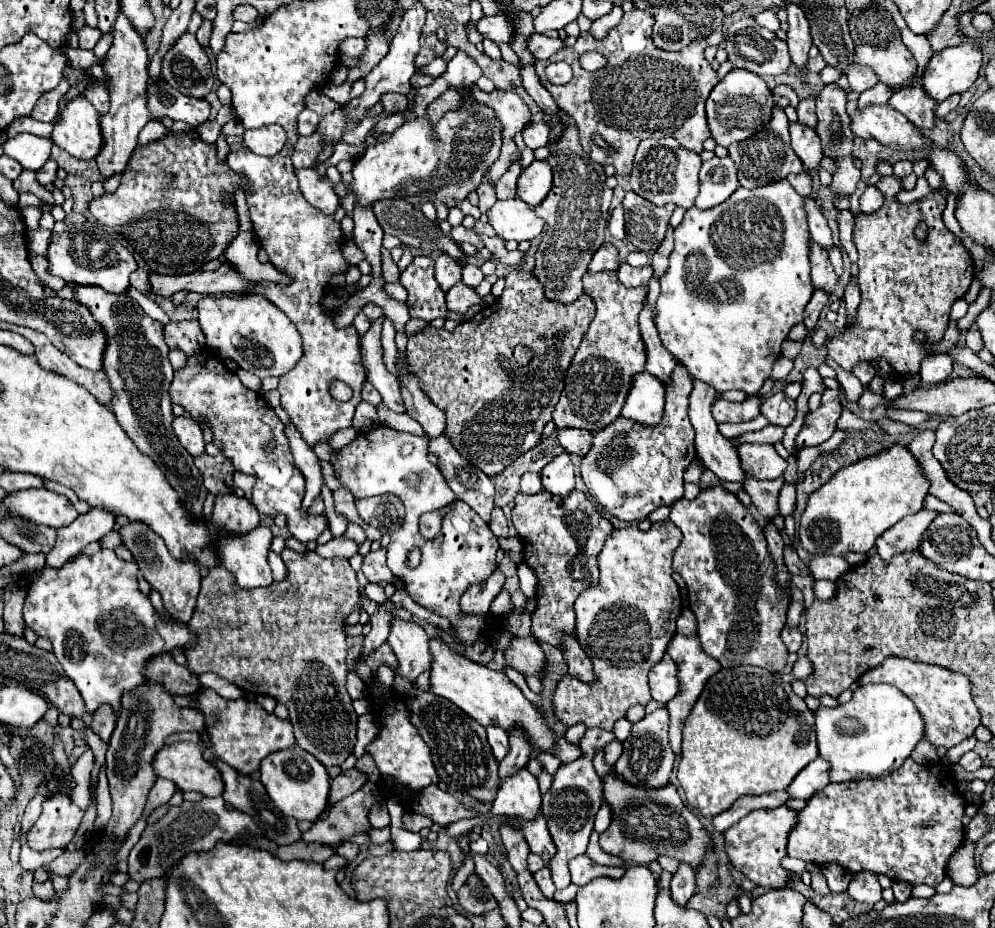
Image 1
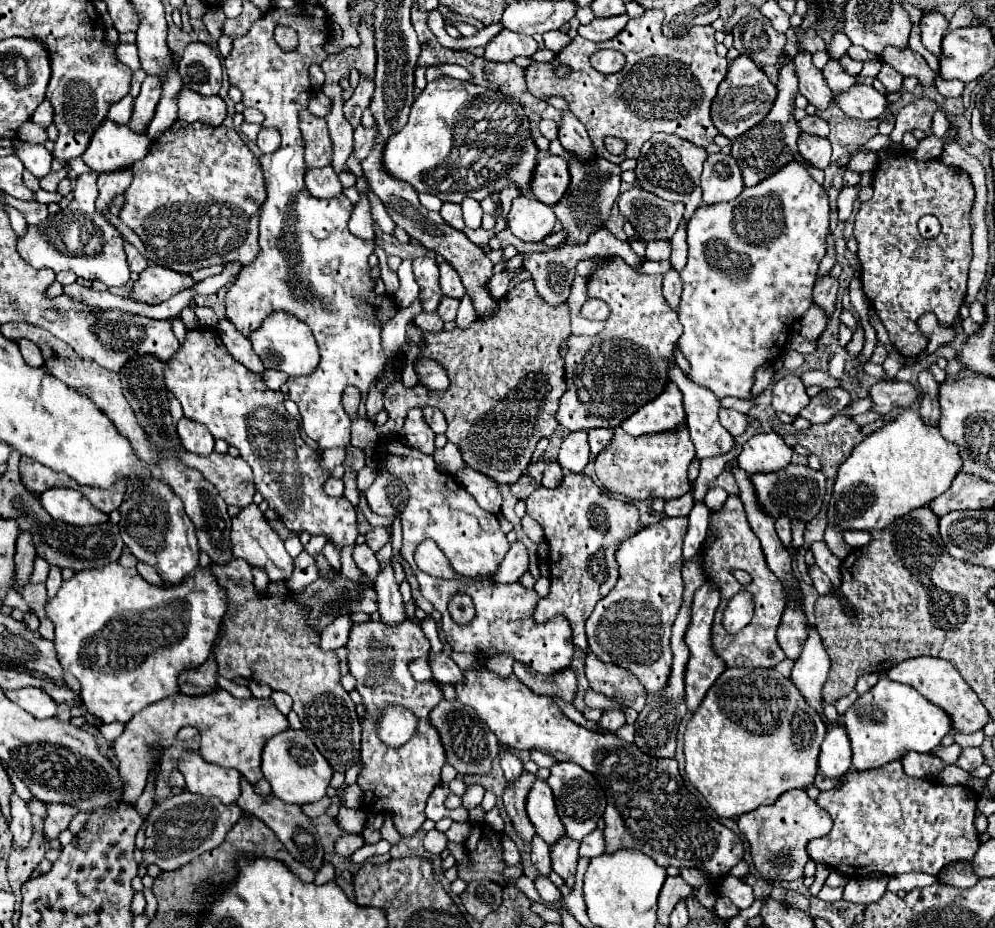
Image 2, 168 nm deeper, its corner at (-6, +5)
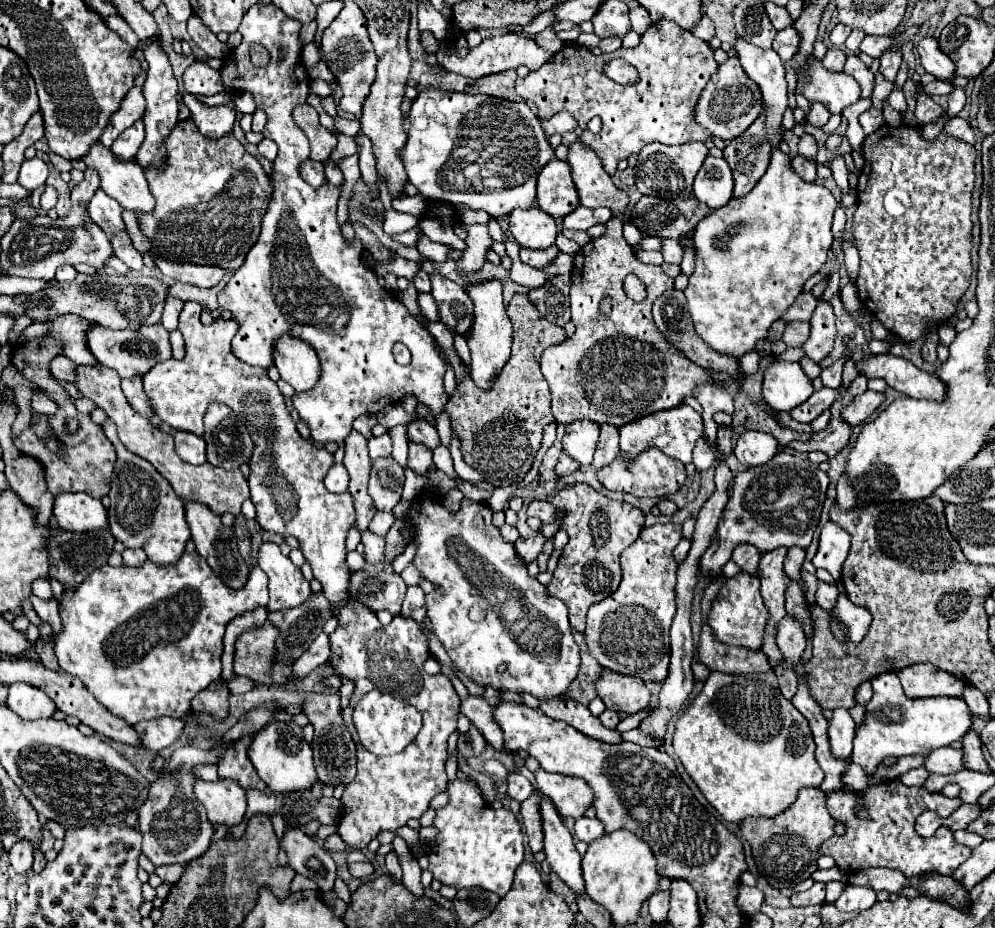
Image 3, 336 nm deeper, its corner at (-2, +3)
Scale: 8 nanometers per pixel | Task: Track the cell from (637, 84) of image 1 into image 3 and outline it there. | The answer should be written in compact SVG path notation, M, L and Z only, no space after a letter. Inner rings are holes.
M659 21L659 23L653 23L641 35L641 43L635 49L621 47L615 53L597 57L581 45L567 45L549 63L545 63L539 71L533 71L523 79L519 77L517 83L515 83L515 93L519 97L523 97L525 101L531 101L537 107L539 119L549 119L549 117L553 117L555 113L559 113L563 109L569 111L577 119L579 127L583 129L583 135L579 139L585 145L589 145L589 149L593 149L597 153L597 157L601 159L605 171L609 175L613 175L617 171L617 163L621 159L627 159L629 155L637 155L647 143L657 141L657 143L665 143L665 145L677 145L677 143L707 141L709 139L709 131L705 131L705 127L701 127L693 119L693 109L695 109L697 99L699 99L701 91L705 89L707 81L717 71L717 67L719 65L713 59L713 49L709 47L709 43L697 39L691 31L685 31L685 29L677 27L671 21ZM617 57L629 61L639 71L641 81L637 85L621 87L603 73L605 63L609 63L611 59L617 59ZM593 117L599 117L603 121L599 133L591 133L587 129L587 123Z

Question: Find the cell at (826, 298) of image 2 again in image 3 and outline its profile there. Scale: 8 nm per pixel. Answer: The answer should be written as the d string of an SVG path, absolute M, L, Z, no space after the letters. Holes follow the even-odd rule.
M819 301L811 317L811 335L801 349L809 359L819 363L833 351L835 337L837 337L837 329L835 329L833 307L825 301Z

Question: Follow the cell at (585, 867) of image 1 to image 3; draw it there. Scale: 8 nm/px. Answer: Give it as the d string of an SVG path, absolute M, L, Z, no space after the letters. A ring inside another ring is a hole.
M583 817L583 819L575 819L575 837L585 841L585 843L591 843L595 841L597 837L601 837L605 831L603 831L603 823L599 819L589 819L589 817Z

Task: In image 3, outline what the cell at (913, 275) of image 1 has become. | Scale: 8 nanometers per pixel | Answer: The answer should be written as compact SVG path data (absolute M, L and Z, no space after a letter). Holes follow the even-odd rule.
M885 123L865 137L863 155L865 167L859 175L859 199L853 215L853 235L861 255L861 271L857 279L859 299L889 333L913 343L923 337L927 319L941 325L955 315L957 303L969 287L975 149L945 131L941 131L935 141L927 141L921 127L901 125L897 131L891 131L889 123Z

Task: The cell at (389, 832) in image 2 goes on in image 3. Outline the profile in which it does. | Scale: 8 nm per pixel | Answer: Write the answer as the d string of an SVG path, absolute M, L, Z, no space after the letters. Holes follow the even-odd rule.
M389 851L385 855L385 867L387 867L387 873L391 875L391 879L401 883L401 865L399 865L399 859L397 859L395 851Z

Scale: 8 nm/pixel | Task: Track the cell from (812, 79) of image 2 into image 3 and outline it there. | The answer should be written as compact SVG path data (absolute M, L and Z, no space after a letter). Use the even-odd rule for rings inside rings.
M813 103L813 107L811 107L811 113L809 113L809 123L811 125L815 125L815 127L823 127L827 121L829 121L829 117L831 117L831 113L821 105L821 103Z

